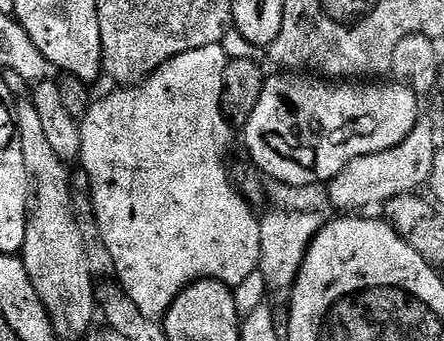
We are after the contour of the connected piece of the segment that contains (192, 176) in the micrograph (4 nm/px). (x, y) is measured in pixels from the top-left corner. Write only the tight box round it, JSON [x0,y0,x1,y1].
[79,27,265,319]

